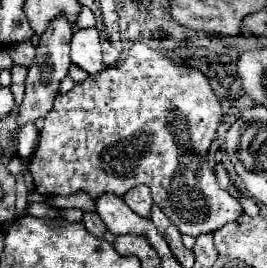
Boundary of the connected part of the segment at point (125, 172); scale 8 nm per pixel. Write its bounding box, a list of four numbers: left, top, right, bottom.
[31,42,243,236]

